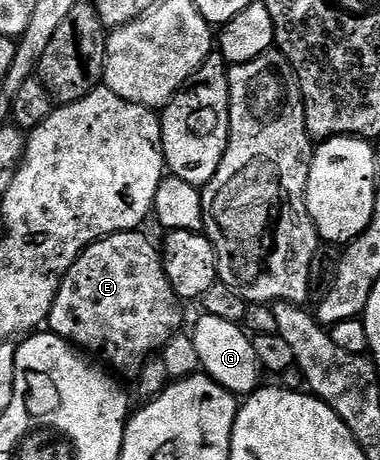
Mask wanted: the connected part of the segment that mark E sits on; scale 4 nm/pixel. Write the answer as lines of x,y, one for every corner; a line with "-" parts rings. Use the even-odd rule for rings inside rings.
142,230
122,231
89,244
60,279
59,291
55,294
46,322
50,334
60,335
84,352
103,354
104,361
108,363
106,366
112,372
120,371
131,376
147,364
154,351
156,354
177,334
183,323
183,311
179,308
182,307
181,300
175,296
175,290
163,272
160,248
156,244
154,247
143,234

